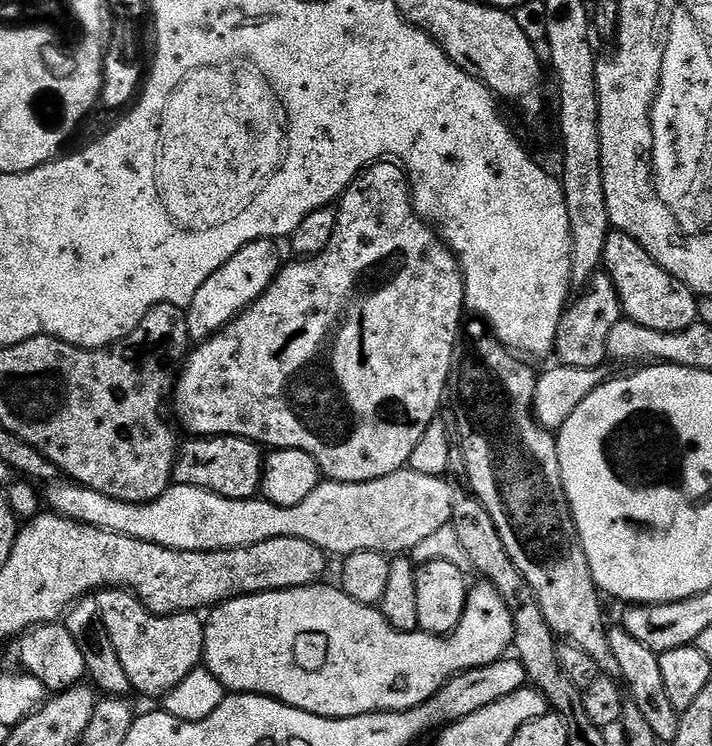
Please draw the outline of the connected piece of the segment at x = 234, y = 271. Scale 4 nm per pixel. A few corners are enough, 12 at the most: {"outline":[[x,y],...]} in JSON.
{"outline":[[267,239],[243,244],[195,285],[182,316],[219,331],[273,283]]}

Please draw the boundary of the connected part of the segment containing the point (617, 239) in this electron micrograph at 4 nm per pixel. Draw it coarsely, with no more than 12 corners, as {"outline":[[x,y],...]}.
{"outline":[[609,231],[603,271],[639,328],[685,319],[681,285],[634,238]]}

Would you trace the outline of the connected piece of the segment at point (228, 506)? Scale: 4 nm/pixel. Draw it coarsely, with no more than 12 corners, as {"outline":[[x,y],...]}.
{"outline":[[440,476],[325,479],[280,507],[189,484],[151,498],[150,543],[214,552],[274,537],[337,558],[429,537]]}

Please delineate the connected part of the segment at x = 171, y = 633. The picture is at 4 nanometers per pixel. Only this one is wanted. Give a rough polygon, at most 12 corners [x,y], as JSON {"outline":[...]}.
{"outline":[[97,591],[100,624],[136,692],[163,693],[198,660],[201,621]]}

